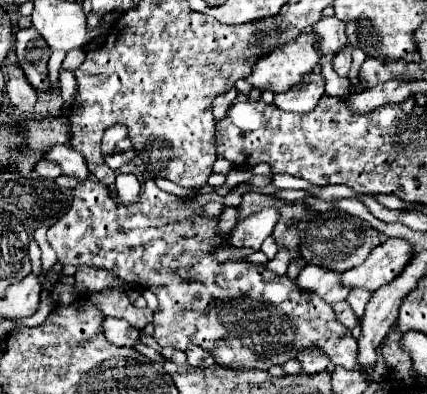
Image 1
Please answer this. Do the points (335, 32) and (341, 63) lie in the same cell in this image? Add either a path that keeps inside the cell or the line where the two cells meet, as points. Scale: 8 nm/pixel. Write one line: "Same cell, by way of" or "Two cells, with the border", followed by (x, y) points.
Two cells, with the border (334, 57), (345, 46), (349, 46)

